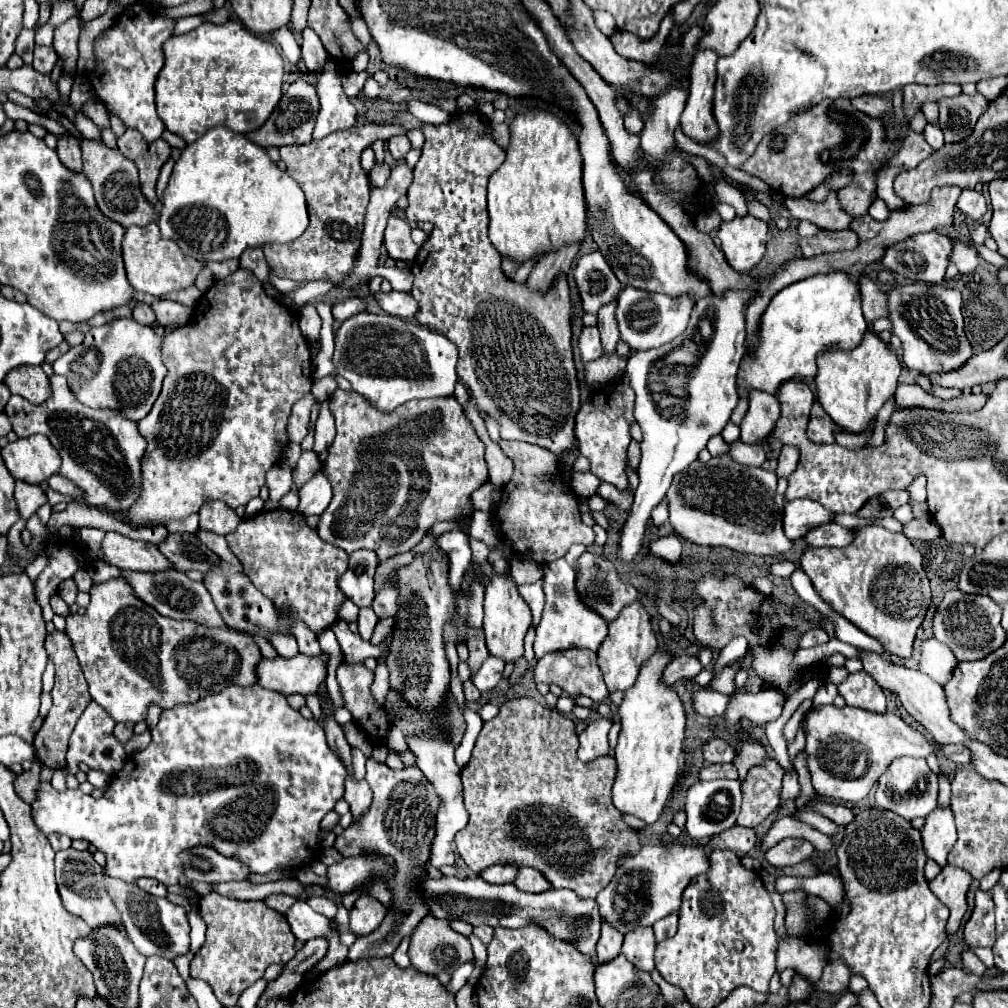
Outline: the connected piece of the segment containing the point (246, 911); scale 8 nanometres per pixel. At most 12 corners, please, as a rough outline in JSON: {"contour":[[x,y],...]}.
{"contour":[[210,892],[190,976],[222,1006],[296,954],[288,920],[264,902]]}

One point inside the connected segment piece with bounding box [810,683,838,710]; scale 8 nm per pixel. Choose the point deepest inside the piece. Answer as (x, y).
(825, 695)

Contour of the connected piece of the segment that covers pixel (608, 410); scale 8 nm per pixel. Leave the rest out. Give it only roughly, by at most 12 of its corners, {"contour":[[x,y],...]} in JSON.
{"contour":[[628,376],[578,410],[574,432],[590,472],[618,490],[632,440]]}

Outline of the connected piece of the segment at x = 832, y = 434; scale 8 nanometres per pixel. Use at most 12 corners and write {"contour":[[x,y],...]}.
{"contour":[[814,402],[808,438],[832,444],[842,428]]}

